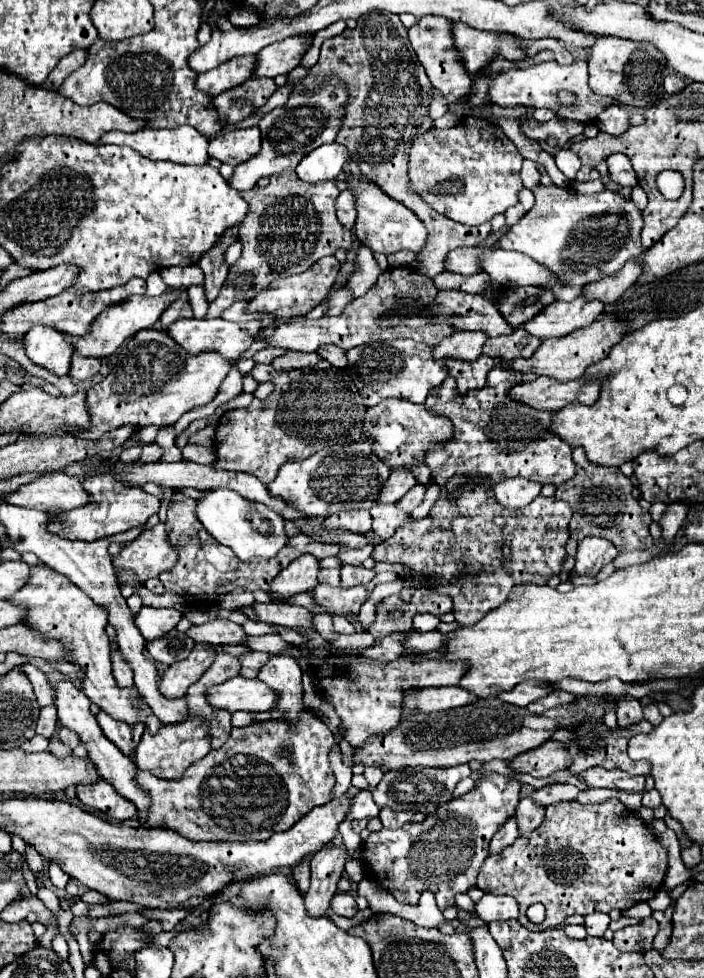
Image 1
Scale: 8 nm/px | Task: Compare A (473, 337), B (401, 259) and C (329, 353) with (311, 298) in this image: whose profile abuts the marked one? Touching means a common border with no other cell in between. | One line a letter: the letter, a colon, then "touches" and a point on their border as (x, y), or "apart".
A: apart
B: apart
C: apart

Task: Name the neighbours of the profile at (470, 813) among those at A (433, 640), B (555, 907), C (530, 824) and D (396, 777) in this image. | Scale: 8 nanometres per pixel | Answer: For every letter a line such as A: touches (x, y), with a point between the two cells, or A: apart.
A: apart
B: touches (479, 870)
C: touches (516, 806)
D: touches (439, 806)

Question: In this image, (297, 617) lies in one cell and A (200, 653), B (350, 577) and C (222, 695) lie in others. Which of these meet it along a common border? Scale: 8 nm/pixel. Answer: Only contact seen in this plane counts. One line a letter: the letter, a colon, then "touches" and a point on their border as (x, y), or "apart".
A: apart
B: apart
C: apart

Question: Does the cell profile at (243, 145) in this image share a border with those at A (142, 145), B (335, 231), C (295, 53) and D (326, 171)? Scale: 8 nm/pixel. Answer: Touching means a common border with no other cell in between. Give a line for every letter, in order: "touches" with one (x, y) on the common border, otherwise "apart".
A: touches (207, 149)
B: apart
C: apart
D: apart

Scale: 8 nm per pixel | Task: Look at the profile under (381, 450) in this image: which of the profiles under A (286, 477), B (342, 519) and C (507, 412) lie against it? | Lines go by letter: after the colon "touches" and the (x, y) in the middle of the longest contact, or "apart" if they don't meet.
A: touches (377, 457)
B: apart
C: touches (438, 442)

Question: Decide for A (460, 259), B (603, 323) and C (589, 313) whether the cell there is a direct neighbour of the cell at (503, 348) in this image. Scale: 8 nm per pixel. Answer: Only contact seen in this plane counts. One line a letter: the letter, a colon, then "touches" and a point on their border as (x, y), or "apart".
A: apart
B: touches (536, 350)
C: touches (531, 334)

